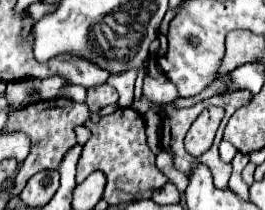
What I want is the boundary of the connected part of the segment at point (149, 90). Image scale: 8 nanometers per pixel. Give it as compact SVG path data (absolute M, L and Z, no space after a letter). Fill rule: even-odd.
M145 76L143 78L143 96L149 102L161 106L161 104L173 102L177 98L177 88L165 76L159 76L159 78Z

